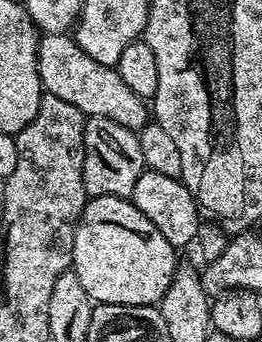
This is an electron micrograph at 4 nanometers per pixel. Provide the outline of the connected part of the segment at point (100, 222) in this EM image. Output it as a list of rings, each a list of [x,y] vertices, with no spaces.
[[[95,195],[87,202],[74,231],[72,270],[95,303],[148,307],[161,304],[174,276],[174,255],[176,248],[133,201]]]

